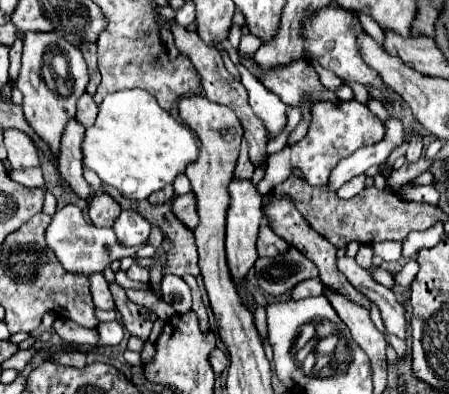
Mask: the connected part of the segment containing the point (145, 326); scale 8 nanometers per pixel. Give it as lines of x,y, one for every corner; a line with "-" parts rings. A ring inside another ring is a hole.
115,281
109,283
109,289
111,289
111,295
113,295
113,299
115,299
117,311
119,311
121,317
123,317
125,329
127,329
131,335
147,341
147,337
149,337
149,333
151,333
151,325
155,323
157,315
151,313
149,309
141,307
141,305
131,303
131,301
127,299
127,295
125,295
125,289
123,289
119,283
115,283

